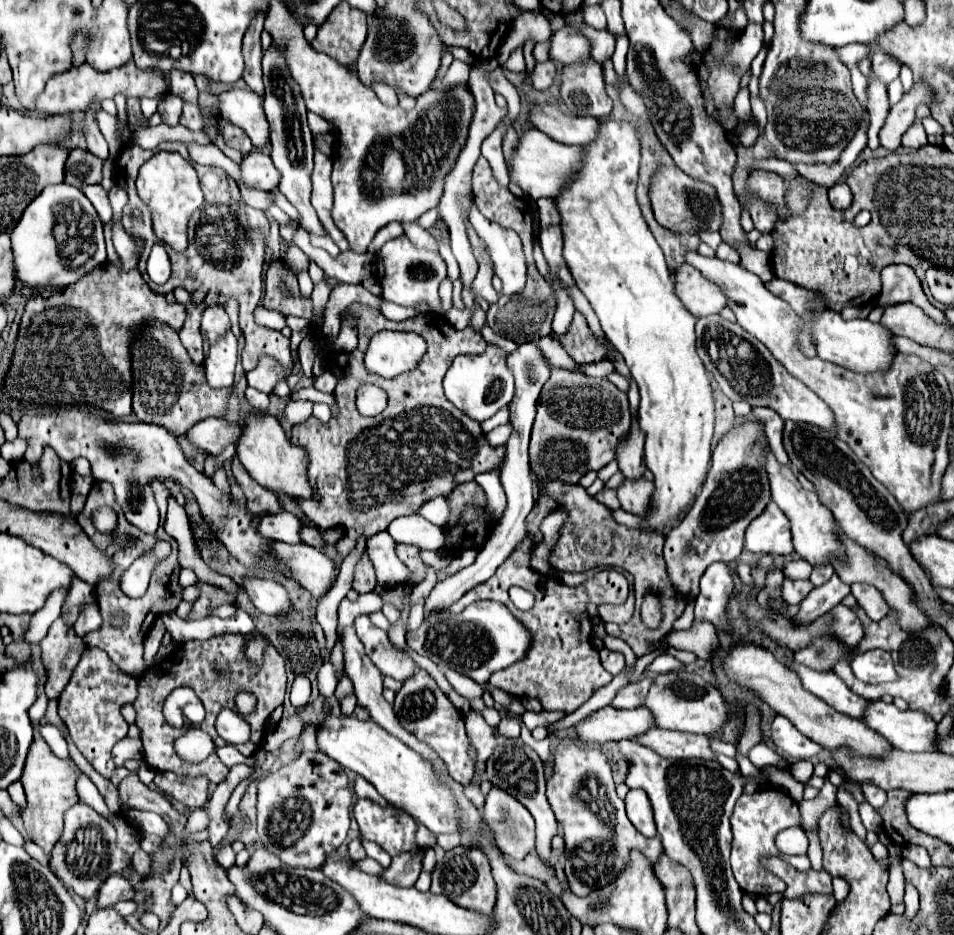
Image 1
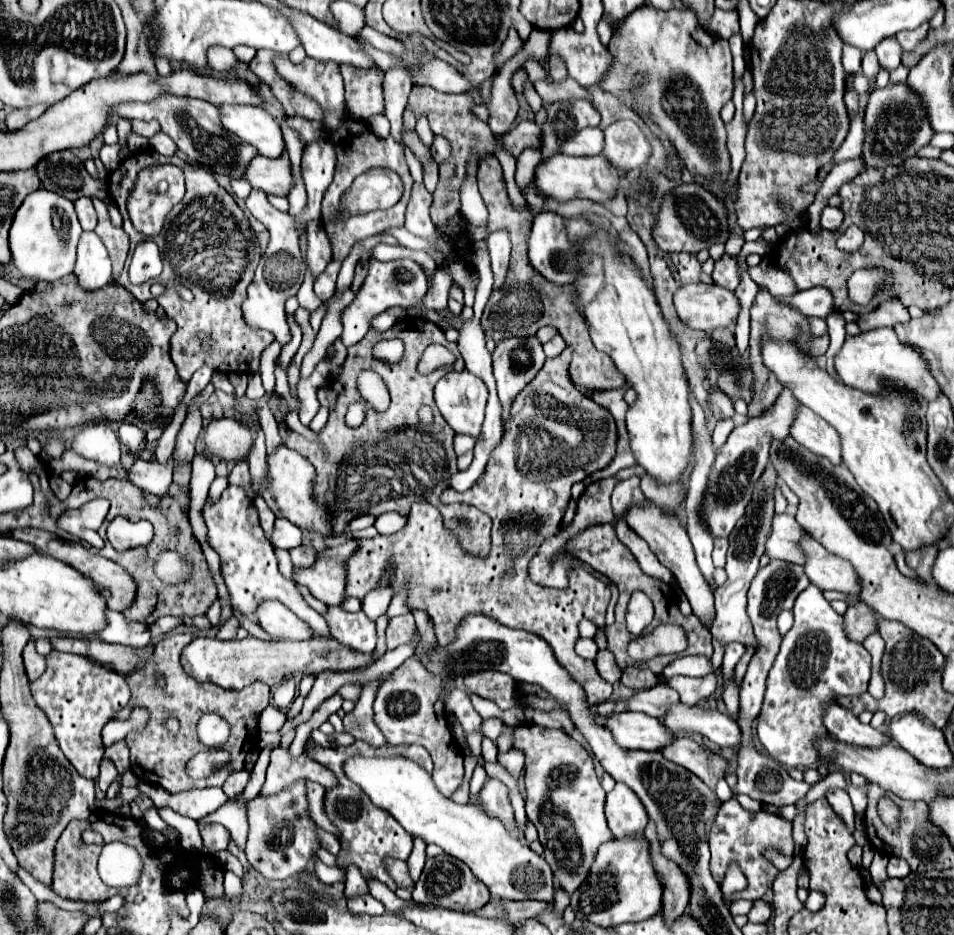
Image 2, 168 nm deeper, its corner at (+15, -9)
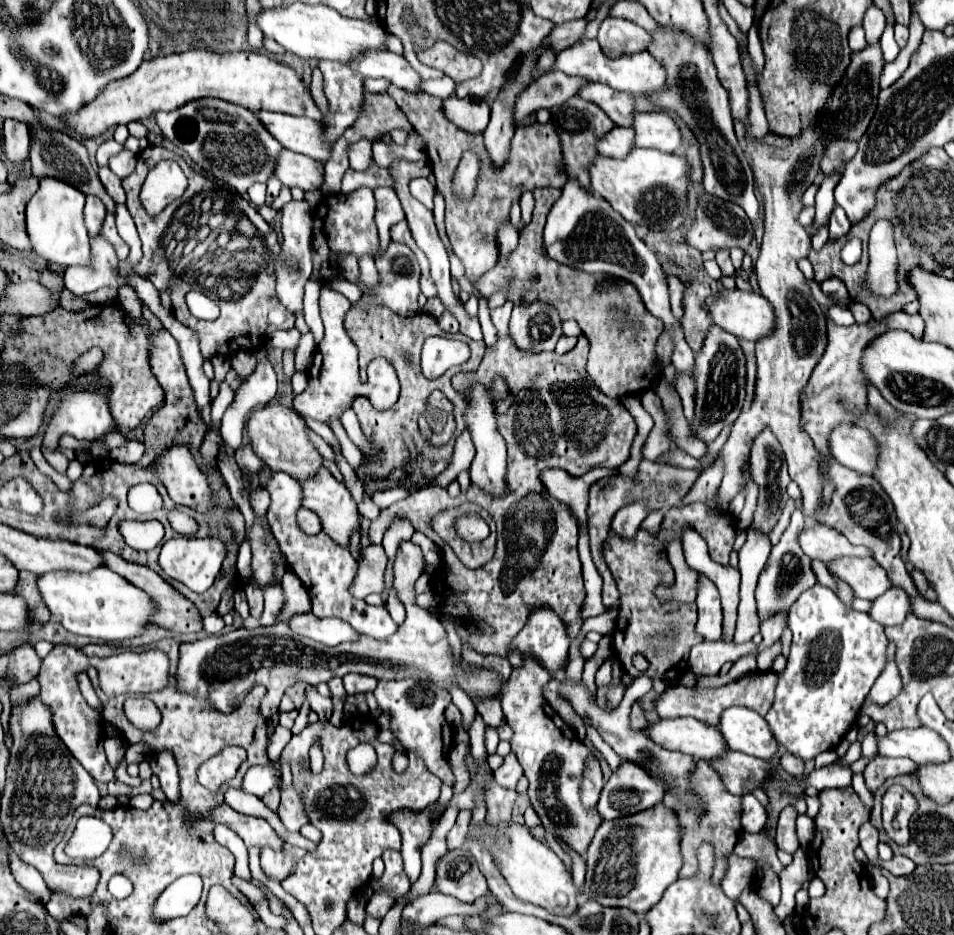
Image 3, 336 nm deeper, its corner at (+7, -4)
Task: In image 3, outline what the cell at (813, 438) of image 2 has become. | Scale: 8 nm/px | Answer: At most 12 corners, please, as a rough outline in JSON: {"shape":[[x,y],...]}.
{"shape":[[842,424],[830,436],[832,456],[872,476],[876,440],[862,426]]}

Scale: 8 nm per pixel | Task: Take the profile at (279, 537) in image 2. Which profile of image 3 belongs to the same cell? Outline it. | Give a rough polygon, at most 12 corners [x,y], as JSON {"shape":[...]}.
{"shape":[[308,508],[298,510],[298,524],[306,534],[322,530],[320,518]]}

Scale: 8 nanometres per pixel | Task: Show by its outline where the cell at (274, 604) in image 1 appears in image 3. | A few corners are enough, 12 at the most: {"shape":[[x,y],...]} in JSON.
{"shape":[[296,614],[288,622],[294,634],[328,646],[360,636],[336,618]]}

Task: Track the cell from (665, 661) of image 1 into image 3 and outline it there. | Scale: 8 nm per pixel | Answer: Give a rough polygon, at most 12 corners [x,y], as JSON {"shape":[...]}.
{"shape":[[700,642],[690,652],[690,670],[718,674],[724,662],[756,654],[758,646]]}

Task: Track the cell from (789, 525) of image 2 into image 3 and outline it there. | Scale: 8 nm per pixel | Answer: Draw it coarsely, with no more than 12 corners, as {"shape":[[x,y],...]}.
{"shape":[[820,522],[798,542],[810,558],[828,564],[840,556],[872,556]]}

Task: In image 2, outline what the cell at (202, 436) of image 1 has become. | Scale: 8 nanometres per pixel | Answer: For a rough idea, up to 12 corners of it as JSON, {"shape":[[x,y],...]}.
{"shape":[[236,419],[206,427],[210,455],[236,461],[250,453],[250,429]]}

